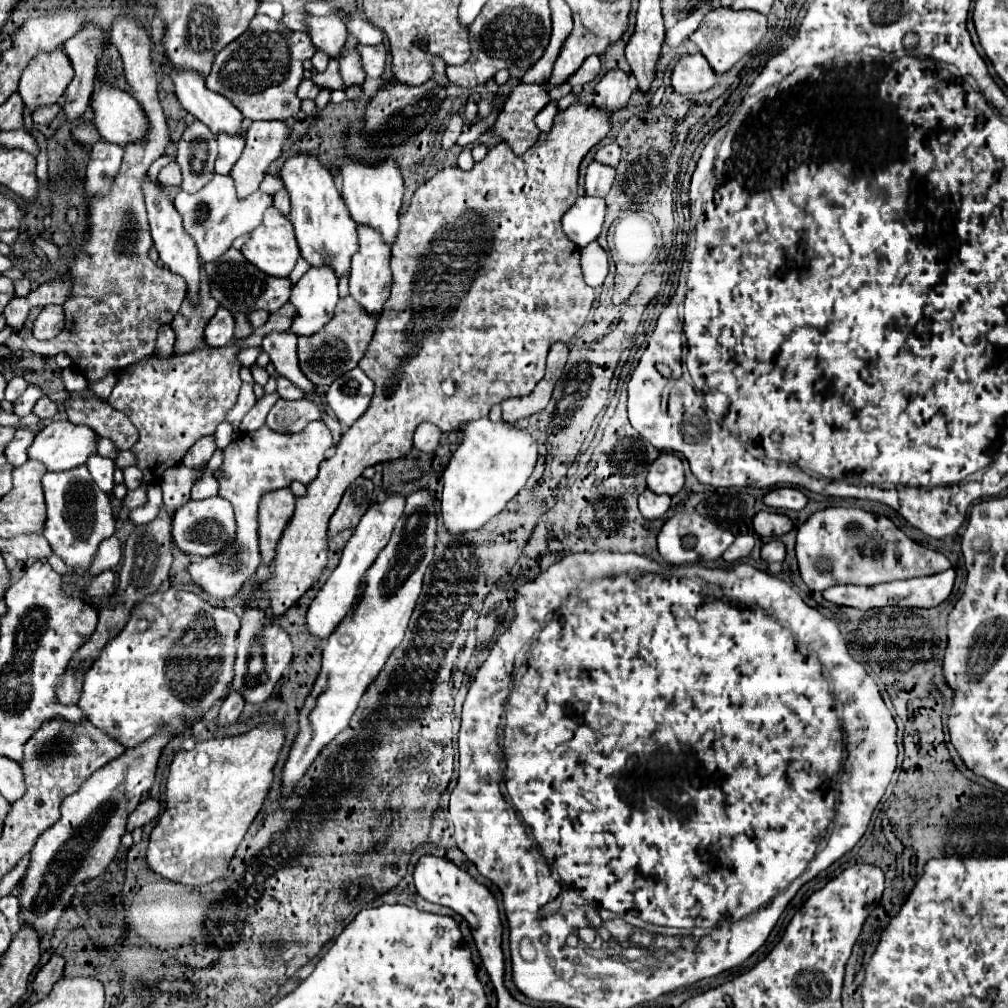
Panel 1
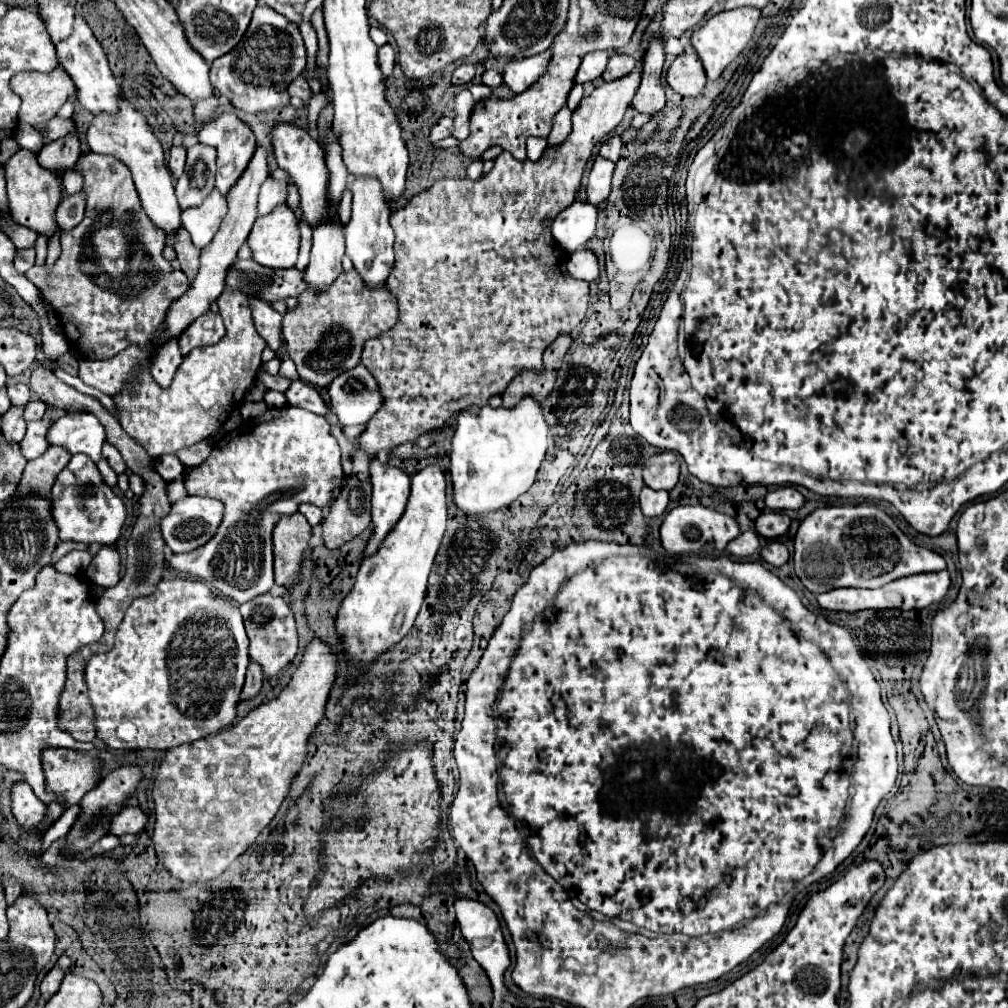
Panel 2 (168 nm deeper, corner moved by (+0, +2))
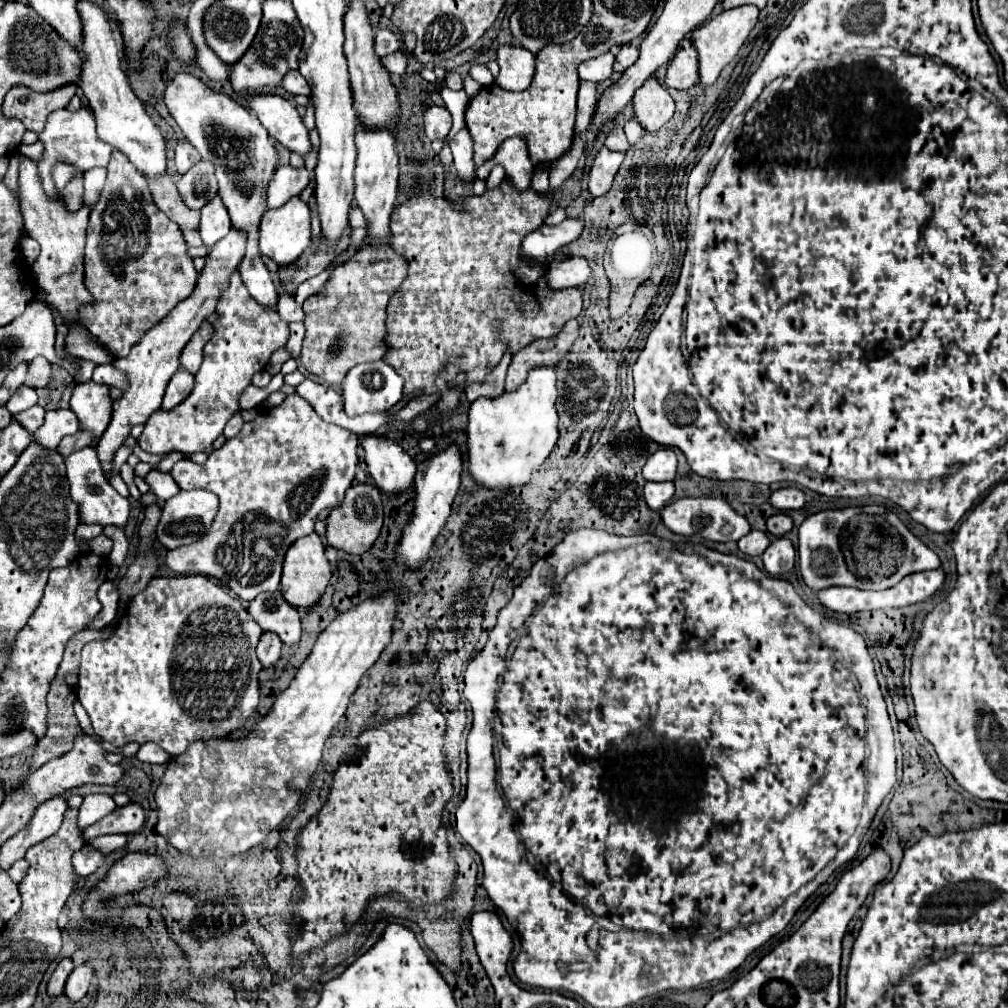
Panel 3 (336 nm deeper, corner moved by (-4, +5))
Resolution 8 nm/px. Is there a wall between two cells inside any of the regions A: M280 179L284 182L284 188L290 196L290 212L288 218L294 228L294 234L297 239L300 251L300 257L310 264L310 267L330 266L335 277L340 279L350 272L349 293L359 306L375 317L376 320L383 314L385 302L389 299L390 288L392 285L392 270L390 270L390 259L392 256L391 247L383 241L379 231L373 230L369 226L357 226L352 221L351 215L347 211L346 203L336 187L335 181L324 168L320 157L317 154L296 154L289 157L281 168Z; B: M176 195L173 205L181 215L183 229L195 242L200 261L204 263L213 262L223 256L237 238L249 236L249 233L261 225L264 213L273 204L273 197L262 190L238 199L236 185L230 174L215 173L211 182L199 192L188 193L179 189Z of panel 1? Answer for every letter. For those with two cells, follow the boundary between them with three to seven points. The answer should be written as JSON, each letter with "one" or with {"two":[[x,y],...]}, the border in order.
{"A":{"two":[[358,226],[357,249],[350,259],[350,271]]},"B":"one"}

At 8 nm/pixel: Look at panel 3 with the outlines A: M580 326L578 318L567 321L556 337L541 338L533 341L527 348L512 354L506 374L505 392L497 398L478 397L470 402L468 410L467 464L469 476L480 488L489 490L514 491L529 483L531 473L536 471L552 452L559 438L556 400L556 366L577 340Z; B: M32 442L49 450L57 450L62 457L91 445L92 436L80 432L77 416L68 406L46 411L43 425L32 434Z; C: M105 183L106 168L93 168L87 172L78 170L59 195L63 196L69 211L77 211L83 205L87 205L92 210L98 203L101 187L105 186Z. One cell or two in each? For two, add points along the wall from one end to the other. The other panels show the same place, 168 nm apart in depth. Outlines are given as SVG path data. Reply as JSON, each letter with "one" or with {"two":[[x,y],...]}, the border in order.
{"A":{"two":[[555,367],[535,367],[515,390],[505,392]]},"B":{"two":[[79,431],[67,434],[58,443],[56,449]]},"C":{"two":[[84,172],[81,198],[83,204]]}}

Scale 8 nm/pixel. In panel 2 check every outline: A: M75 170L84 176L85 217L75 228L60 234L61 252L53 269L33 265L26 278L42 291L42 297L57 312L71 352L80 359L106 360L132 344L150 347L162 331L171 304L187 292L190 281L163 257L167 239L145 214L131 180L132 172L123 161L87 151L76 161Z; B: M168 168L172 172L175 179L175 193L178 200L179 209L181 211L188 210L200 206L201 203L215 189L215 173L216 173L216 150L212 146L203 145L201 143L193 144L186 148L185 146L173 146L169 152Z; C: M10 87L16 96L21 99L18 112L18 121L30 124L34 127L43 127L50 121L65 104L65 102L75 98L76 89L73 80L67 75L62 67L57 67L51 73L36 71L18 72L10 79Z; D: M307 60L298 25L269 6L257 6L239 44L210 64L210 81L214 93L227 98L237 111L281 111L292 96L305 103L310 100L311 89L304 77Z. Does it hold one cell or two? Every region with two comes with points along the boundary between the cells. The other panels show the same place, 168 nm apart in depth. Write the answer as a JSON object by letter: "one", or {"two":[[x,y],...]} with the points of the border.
{"A":"one","B":{"two":[[186,148],[183,171],[175,180]]},"C":"one","D":{"two":[[303,75],[300,74],[286,88],[289,97]]}}

